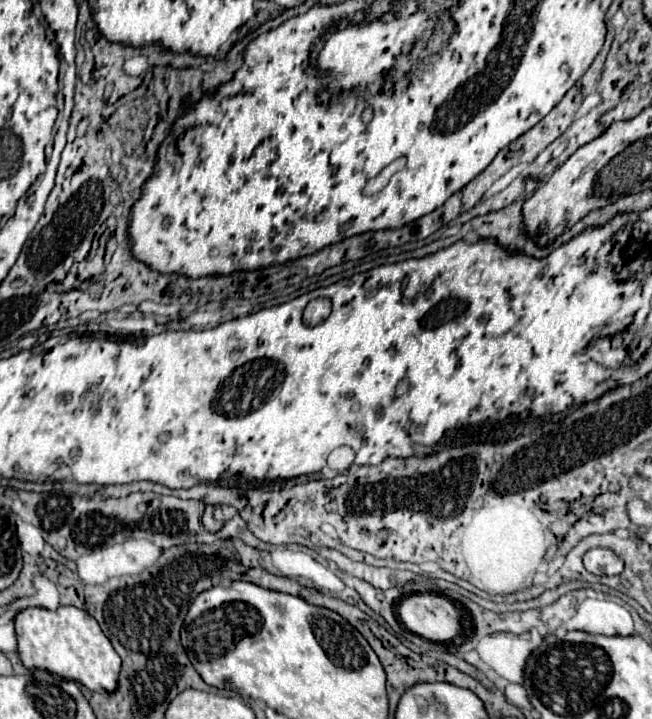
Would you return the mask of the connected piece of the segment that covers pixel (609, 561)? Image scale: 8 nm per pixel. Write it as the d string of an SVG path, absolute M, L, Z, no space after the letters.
M593 548L583 556L583 566L595 576L617 576L623 572L623 560L609 548Z

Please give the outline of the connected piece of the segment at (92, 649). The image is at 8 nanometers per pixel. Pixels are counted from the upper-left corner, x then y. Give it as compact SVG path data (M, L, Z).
M59 606L57 610L25 608L15 616L15 634L19 644L17 652L25 668L43 668L67 680L79 682L91 692L115 690L121 668L119 654L101 632L97 620L85 610L75 606Z

